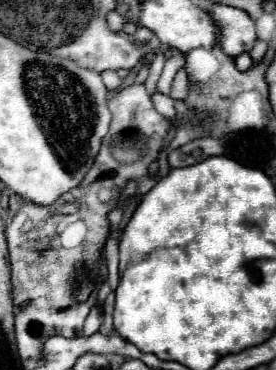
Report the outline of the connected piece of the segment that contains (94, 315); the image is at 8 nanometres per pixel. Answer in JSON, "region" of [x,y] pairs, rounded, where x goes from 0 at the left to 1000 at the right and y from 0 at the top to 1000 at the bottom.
{"region":[[[341,824],[333,841],[319,846],[312,857],[312,873],[304,873],[304,905],[333,905],[348,900],[377,873],[377,830],[370,824]]]}

